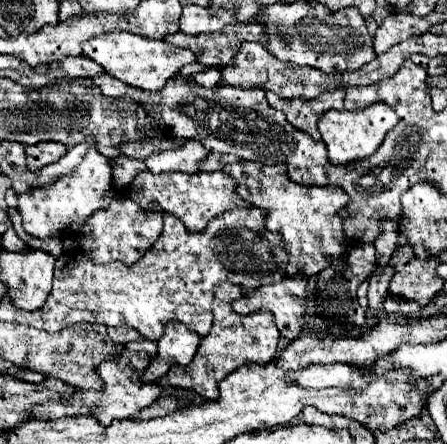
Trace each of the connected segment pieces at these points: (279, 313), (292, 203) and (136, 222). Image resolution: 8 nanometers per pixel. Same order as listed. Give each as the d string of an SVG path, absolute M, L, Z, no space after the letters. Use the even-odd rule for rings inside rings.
M301 275L285 277L277 283L251 289L247 295L231 301L231 307L239 315L255 311L271 311L275 325L285 337L297 337L303 327L303 301L307 281Z
M237 161L223 167L223 171L237 181L235 193L265 211L265 227L281 235L283 247L289 253L285 271L289 275L317 275L329 261L325 257L339 257L345 251L345 233L341 229L339 209L347 205L347 193L341 187L307 187L287 179L287 165L265 165L257 161Z
M115 197L111 205L95 213L97 217L91 219L91 245L81 245L81 249L95 261L95 263L109 263L109 261L123 261L125 265L133 265L159 237L163 229L163 221L159 213L151 211L145 213L135 201L129 197Z

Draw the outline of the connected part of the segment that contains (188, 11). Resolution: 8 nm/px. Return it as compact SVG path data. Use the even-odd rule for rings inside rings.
M187 5L183 7L179 29L189 35L197 33L211 33L223 29L227 23L237 23L233 17L233 11L209 11L199 5Z

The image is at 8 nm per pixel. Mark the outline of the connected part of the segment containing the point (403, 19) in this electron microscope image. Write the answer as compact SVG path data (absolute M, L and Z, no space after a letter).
M391 13L379 25L373 39L373 49L377 55L381 55L395 43L401 43L415 35L423 35L425 31L429 31L429 27L431 27L429 17L419 17L411 13Z

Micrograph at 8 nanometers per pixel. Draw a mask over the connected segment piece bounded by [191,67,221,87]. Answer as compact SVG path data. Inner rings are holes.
M211 67L211 71L195 73L191 79L193 79L195 83L205 83L205 87L215 87L215 85L219 83L221 75L219 75L219 71L217 71L217 69L213 69L213 67Z

